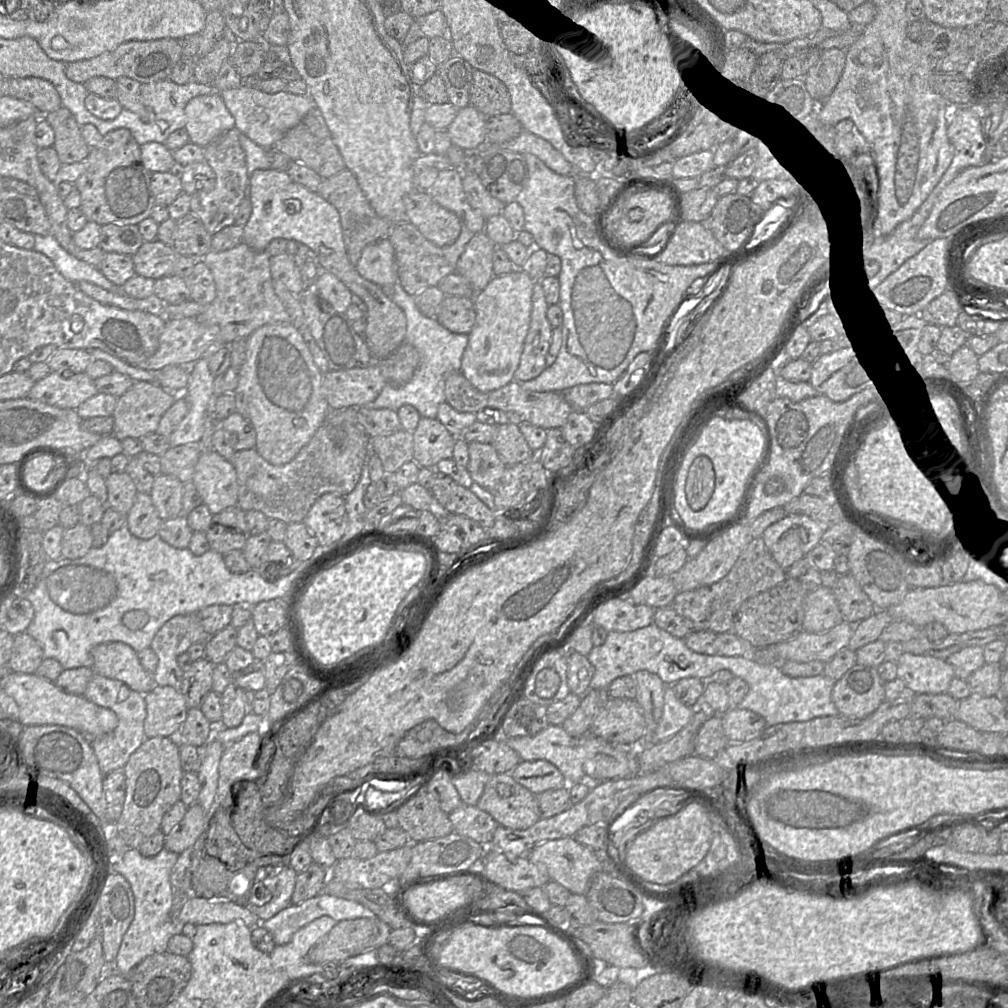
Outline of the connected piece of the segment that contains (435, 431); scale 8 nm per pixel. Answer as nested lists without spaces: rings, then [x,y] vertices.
[[[420,418],[413,432],[414,461],[420,467],[436,468],[442,459],[452,458],[456,438],[437,418]]]

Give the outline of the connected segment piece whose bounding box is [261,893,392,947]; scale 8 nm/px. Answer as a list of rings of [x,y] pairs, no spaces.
[[[318,893],[316,896],[309,898],[299,904],[291,903],[288,907],[278,912],[272,918],[261,922],[261,926],[270,932],[276,945],[284,945],[291,940],[292,936],[299,929],[303,928],[304,926],[322,916],[329,916],[337,922],[356,918],[369,918],[371,920],[374,920],[379,928],[377,947],[381,947],[389,943],[389,937],[392,929],[373,911],[358,902],[333,896],[327,893]]]

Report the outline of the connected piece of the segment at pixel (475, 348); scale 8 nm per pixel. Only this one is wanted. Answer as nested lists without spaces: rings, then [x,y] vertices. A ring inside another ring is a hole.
[[[516,268],[509,274],[493,277],[484,290],[474,295],[476,320],[468,333],[460,371],[479,391],[499,389],[515,381],[513,374],[519,366],[531,321],[533,289],[539,281]]]

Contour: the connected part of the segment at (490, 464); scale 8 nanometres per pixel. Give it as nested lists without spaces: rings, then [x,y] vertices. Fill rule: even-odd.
[[[468,443],[470,461],[468,471],[474,483],[488,491],[498,485],[506,464],[502,461],[492,443]]]

